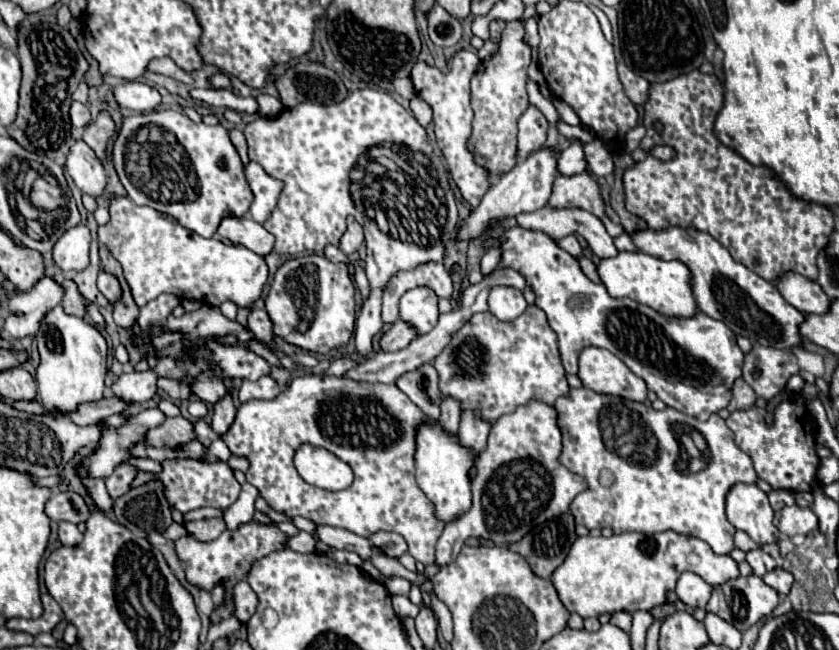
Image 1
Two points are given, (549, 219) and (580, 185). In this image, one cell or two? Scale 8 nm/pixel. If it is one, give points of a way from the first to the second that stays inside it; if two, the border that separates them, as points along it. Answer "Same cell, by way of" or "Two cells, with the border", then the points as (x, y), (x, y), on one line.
Two cells, with the border (548, 205), (554, 209), (578, 208), (591, 212), (591, 214), (601, 219), (607, 232), (614, 239)

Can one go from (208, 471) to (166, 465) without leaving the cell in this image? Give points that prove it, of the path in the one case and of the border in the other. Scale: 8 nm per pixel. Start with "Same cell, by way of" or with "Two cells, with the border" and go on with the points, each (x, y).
Same cell, by way of (185, 464)

